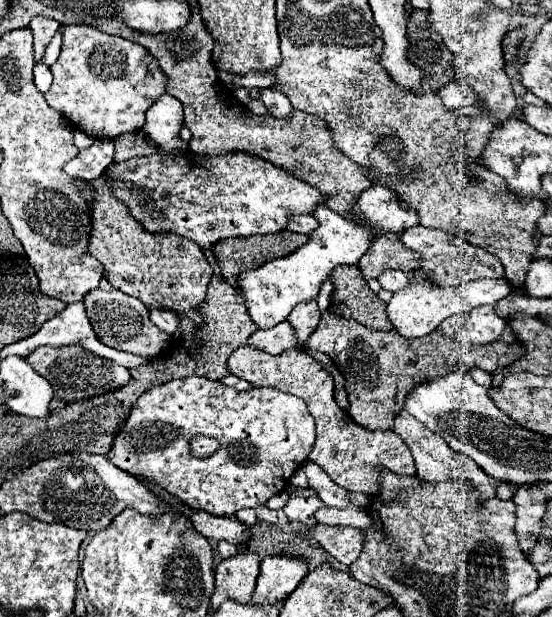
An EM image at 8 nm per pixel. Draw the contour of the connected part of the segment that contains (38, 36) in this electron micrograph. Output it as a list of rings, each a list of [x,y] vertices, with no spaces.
[[[37,17],[29,23],[29,29],[33,31],[33,39],[35,39],[35,63],[41,63],[45,49],[59,27],[61,25],[55,19],[47,19],[47,17]]]

